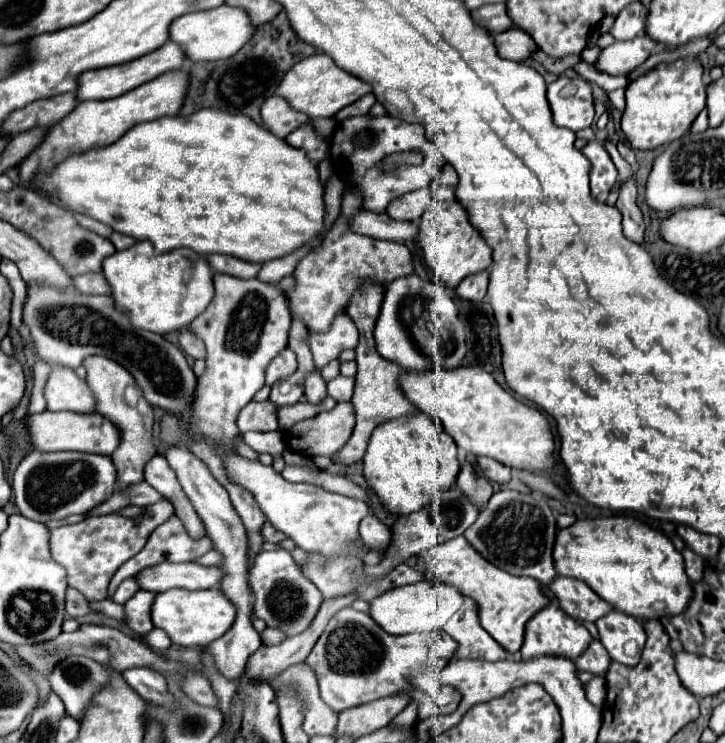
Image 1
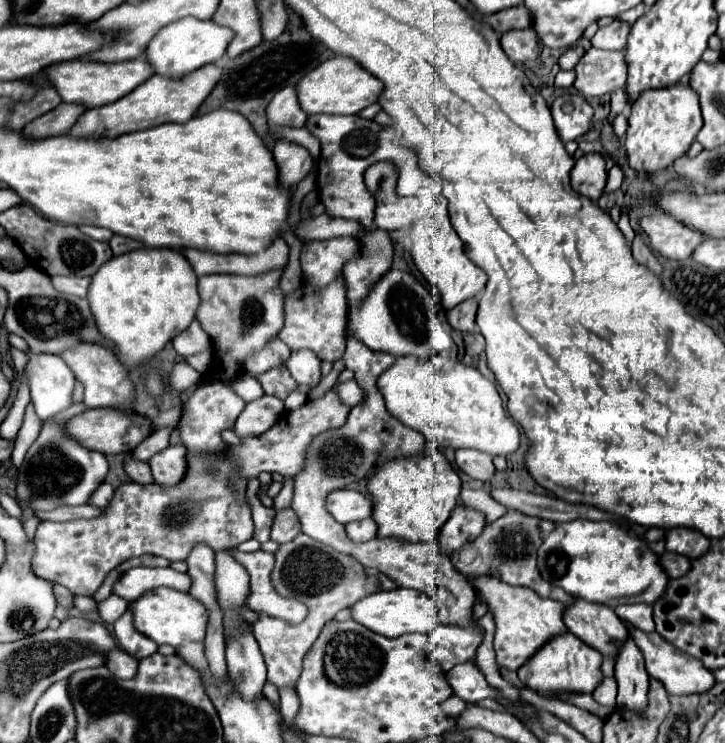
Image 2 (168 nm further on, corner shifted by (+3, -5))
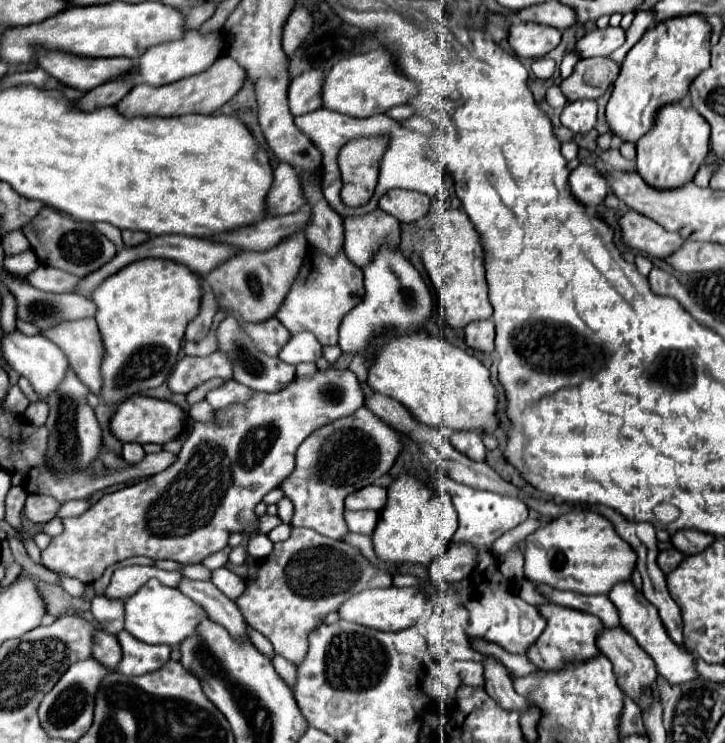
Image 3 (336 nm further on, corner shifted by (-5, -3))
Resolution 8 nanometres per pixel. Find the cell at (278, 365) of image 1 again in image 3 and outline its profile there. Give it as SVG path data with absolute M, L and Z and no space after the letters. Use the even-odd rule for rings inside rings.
M277 318L263 322L243 322L243 328L255 340L257 348L269 356L277 356L279 348L283 348L283 344L291 338L289 330Z

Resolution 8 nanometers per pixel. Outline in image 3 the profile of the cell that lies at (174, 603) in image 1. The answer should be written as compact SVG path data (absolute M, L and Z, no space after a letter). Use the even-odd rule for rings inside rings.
M149 580L145 586L139 588L139 592L125 600L125 624L131 624L129 634L145 644L177 646L195 630L203 616L207 614L203 614L203 608L199 608L199 604L191 602L177 588L159 584L159 580Z

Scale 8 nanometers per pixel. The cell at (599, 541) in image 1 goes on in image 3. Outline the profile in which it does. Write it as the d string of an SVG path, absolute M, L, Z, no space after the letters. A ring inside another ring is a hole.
M575 510L553 518L525 538L525 578L547 584L555 590L573 590L579 594L609 594L611 586L619 580L629 580L637 556L633 548L615 532L611 520L595 510Z

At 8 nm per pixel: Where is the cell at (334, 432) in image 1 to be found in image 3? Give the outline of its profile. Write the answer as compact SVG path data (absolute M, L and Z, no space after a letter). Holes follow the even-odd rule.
M317 370L313 376L295 376L285 388L277 392L253 392L247 402L229 404L213 412L213 422L195 422L191 434L183 442L175 464L167 470L149 476L133 486L125 486L113 494L105 494L87 512L77 518L63 520L65 532L55 536L41 552L45 568L67 574L91 584L111 564L125 558L145 556L151 560L175 560L183 564L203 562L207 556L227 546L229 532L251 532L257 526L255 506L263 496L277 488L295 466L295 450L299 444L323 424L349 416L363 406L365 396L359 380L351 370Z

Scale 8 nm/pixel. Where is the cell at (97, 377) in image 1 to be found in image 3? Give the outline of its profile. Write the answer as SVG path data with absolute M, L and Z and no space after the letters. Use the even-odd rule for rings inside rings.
M93 318L61 322L53 328L43 330L43 336L57 344L69 360L75 374L89 386L93 394L101 388L99 364L103 356L103 344Z

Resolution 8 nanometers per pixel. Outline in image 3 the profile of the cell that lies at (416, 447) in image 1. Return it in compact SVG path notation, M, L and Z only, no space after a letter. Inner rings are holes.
M399 476L389 486L389 498L379 514L375 532L371 534L375 556L387 566L421 564L429 566L439 558L457 530L457 512L447 496L431 492L431 484L421 482L415 476Z

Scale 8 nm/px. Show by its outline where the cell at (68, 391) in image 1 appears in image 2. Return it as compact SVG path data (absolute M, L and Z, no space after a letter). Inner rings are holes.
M31 354L27 364L31 400L39 420L49 420L73 406L75 376L61 356Z

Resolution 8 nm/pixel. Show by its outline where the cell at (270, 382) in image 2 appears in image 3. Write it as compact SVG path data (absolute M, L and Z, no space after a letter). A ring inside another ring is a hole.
M227 316L217 332L217 352L223 352L227 358L231 358L233 364L233 380L237 380L239 384L251 388L251 390L261 390L261 392L277 392L279 388L287 386L289 380L295 378L295 366L285 364L283 360L279 360L277 356L267 356L263 352L259 352L253 344L253 340L247 336L247 332L241 328L241 324L237 322L237 318Z

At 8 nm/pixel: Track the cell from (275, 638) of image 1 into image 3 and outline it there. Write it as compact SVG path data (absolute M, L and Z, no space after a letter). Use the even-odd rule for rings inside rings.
M293 528L285 542L277 542L267 558L259 562L255 580L247 582L245 592L235 600L247 624L259 630L277 654L295 666L307 654L307 632L315 630L329 612L365 588L389 588L391 574L375 568L357 548L347 542L331 540L311 528Z

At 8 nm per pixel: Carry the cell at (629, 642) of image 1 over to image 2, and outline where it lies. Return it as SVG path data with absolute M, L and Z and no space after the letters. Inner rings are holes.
M629 636L615 658L615 680L619 684L617 706L641 712L647 706L649 674L643 666L643 654Z

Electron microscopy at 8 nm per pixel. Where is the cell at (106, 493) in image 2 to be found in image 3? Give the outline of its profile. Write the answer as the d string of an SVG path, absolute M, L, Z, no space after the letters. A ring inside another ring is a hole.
M71 500L69 504L63 504L59 510L57 510L57 518L69 518L69 516L79 516L83 514L85 510L89 508L89 502L87 500Z

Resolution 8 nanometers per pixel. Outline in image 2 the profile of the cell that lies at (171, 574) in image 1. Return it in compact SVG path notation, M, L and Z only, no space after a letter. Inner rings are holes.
M131 568L115 582L113 592L125 598L127 602L135 602L143 594L159 586L167 586L179 592L189 592L191 576L177 572L173 568Z

